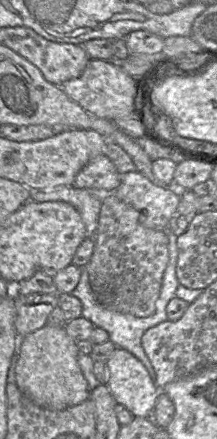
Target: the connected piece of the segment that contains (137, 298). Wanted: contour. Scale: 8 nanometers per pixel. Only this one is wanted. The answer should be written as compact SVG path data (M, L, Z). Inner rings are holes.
M113 192L102 202L94 241L87 271L97 302L109 310L138 318L154 314L169 262L168 232L145 227L138 211Z

